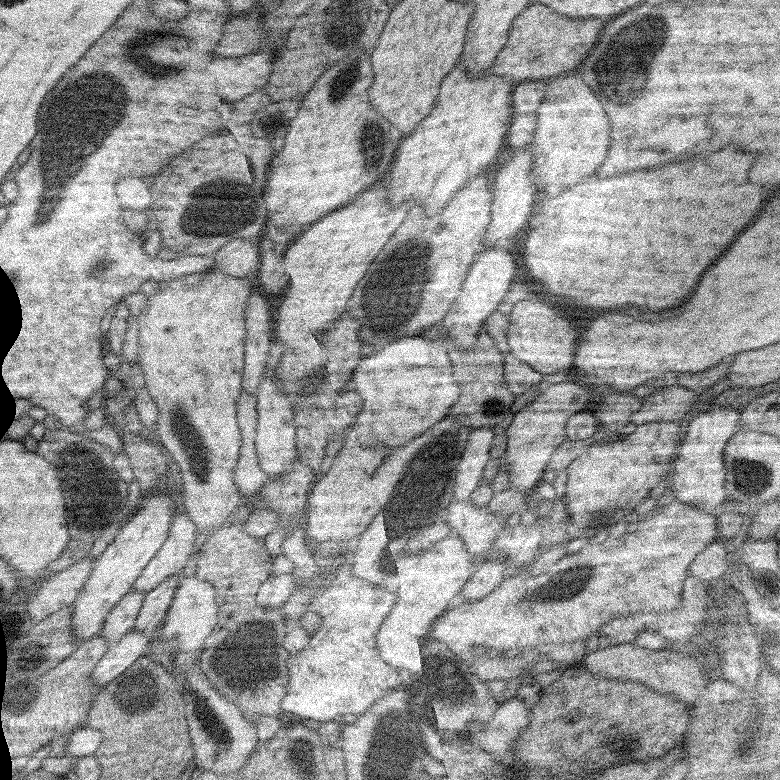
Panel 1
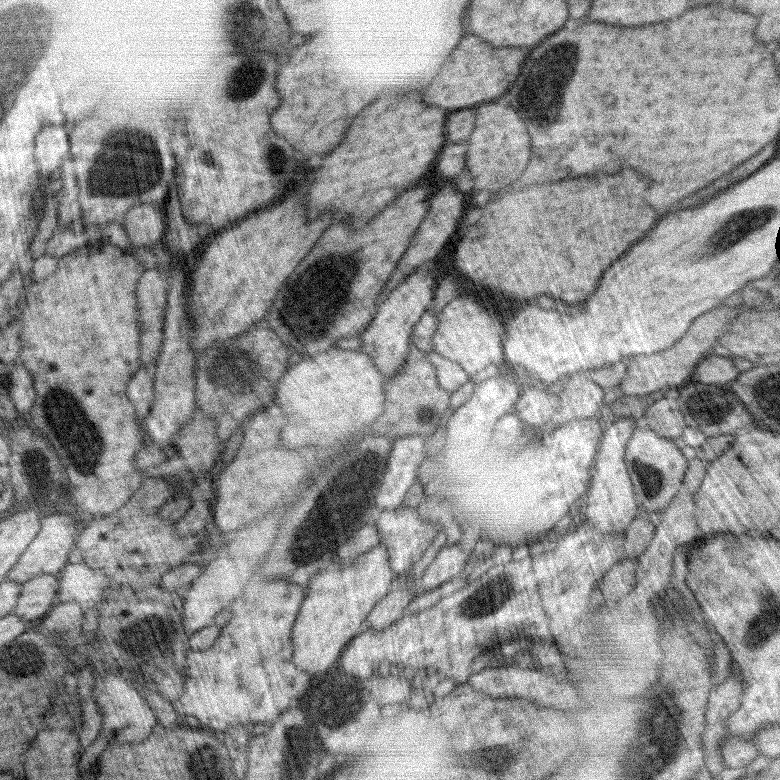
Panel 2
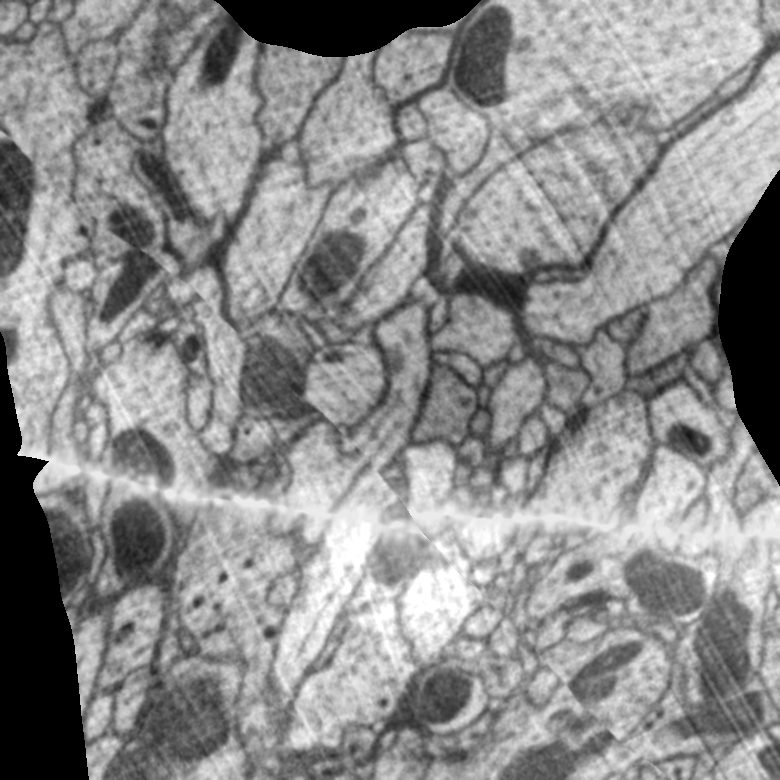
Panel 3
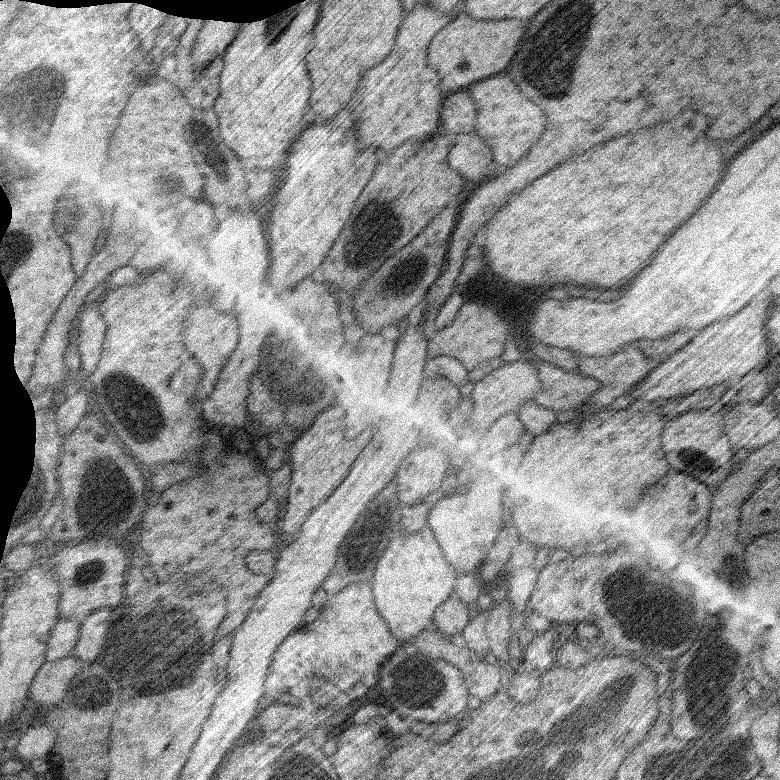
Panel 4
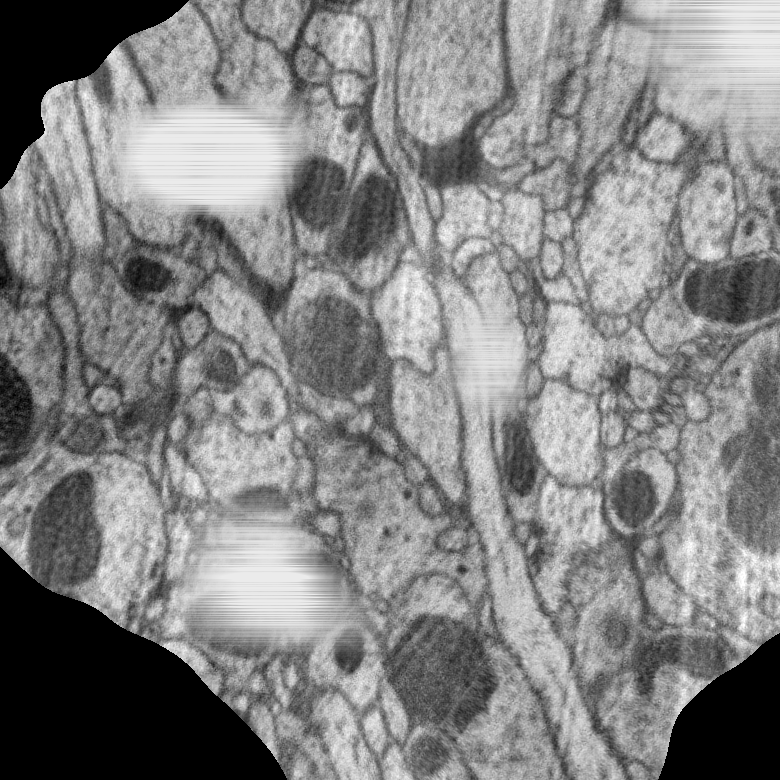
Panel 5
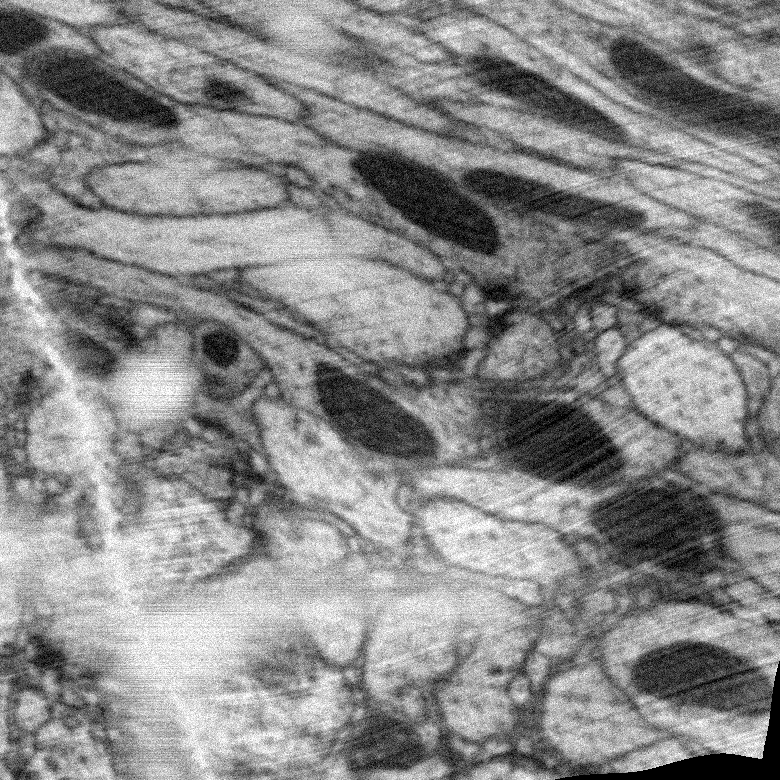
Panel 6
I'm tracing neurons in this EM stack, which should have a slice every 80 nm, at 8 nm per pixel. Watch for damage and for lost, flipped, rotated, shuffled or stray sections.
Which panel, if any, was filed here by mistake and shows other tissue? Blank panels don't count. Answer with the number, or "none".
6

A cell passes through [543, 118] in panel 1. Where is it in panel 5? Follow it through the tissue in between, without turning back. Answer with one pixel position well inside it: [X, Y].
[344, 42]

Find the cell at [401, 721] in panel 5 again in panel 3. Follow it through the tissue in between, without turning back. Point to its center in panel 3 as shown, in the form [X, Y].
[132, 697]

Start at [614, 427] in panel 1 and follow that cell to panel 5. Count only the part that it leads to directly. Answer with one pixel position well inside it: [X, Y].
[552, 184]

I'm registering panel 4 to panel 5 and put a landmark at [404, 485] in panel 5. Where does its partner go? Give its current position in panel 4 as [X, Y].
[260, 491]

